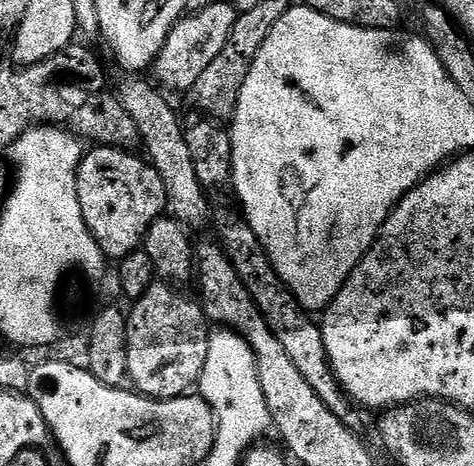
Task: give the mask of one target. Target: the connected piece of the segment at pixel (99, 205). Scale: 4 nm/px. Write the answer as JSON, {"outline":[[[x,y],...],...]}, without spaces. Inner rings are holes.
{"outline":[[[114,144],[92,146],[80,157],[80,167],[76,170],[78,202],[82,206],[82,218],[89,234],[98,242],[109,261],[119,262],[125,256],[137,251],[148,237],[150,226],[165,215],[168,208],[168,191],[158,174],[158,170],[143,155],[135,156],[135,151]]]}

